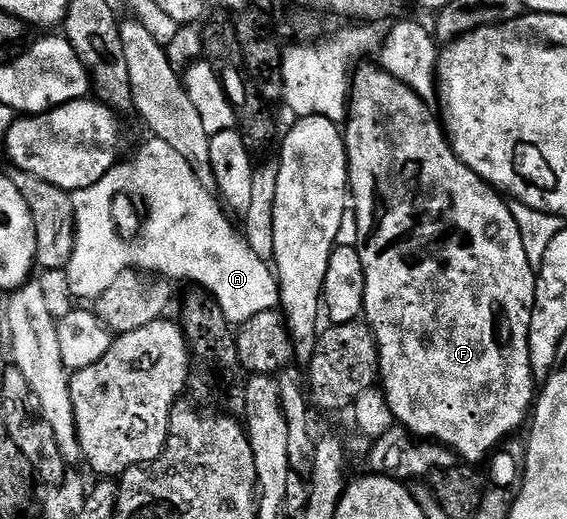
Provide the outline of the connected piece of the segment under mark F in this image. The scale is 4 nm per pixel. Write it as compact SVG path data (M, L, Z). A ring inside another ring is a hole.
M359 65L352 74L352 85L349 93L349 109L348 117L344 122L344 137L346 139L346 163L350 166L350 185L349 193L352 195L352 210L354 214L354 222L358 225L358 242L356 241L356 249L360 256L360 264L364 264L364 321L370 327L370 331L374 333L374 339L378 345L378 373L380 375L380 386L384 391L390 411L394 414L394 421L399 426L406 427L411 435L418 440L433 440L435 443L441 444L445 449L458 454L463 463L479 464L485 463L490 455L507 441L511 436L519 433L518 429L527 425L528 419L532 414L532 407L536 401L536 379L532 368L530 367L530 325L532 324L532 312L534 311L534 301L536 300L536 284L538 283L538 275L536 268L532 264L528 264L528 252L524 252L524 240L520 240L520 228L516 228L516 220L510 211L510 202L499 191L480 176L476 176L476 172L472 172L472 168L468 168L465 164L454 155L453 148L450 147L450 139L447 138L445 129L434 114L431 107L424 101L420 100L420 96L416 96L416 92L412 92L412 88L408 88L406 84L400 84L400 80L393 78L390 73L377 65L362 66Z

